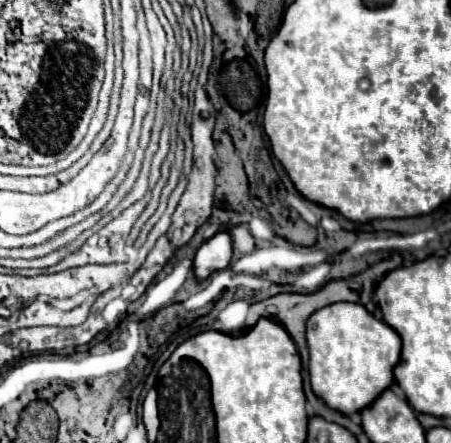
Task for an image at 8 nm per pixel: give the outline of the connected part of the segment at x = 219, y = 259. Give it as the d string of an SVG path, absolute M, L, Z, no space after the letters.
M219 232L207 242L203 242L203 246L197 250L193 260L195 280L197 282L207 280L215 270L227 268L229 260L231 260L231 238L227 232Z

